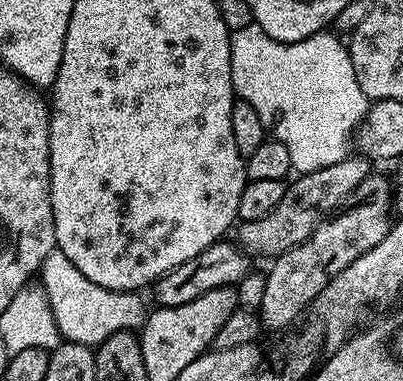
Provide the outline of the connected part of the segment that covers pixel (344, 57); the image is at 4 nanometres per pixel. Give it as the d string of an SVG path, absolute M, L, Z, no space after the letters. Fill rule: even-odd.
M254 23L234 30L231 33L231 85L235 89L236 98L247 101L249 107L257 111L270 136L285 143L291 168L299 175L321 171L325 167L333 167L333 163L345 160L349 149L343 145L352 144L359 125L367 116L368 100L365 91L361 91L361 83L357 83L351 50L344 42L342 45L331 31L314 33L312 37L300 41L278 41L265 35L263 28ZM335 105L363 106L337 109Z

